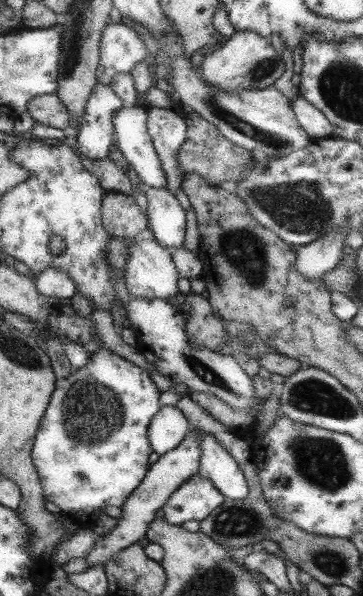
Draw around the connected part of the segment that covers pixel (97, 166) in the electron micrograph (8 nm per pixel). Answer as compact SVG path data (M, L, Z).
M78 154L82 160L82 166L96 178L100 188L114 190L125 196L132 196L132 184L130 178L126 176L122 169L118 169L116 163L108 156L103 159L89 159L82 154Z

